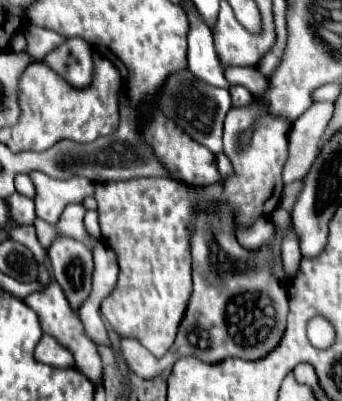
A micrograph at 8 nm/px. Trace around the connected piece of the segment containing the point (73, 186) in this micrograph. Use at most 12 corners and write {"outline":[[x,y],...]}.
{"outline":[[30,173],[38,189],[36,215],[58,223],[68,203],[94,195],[86,177],[66,181]]}

